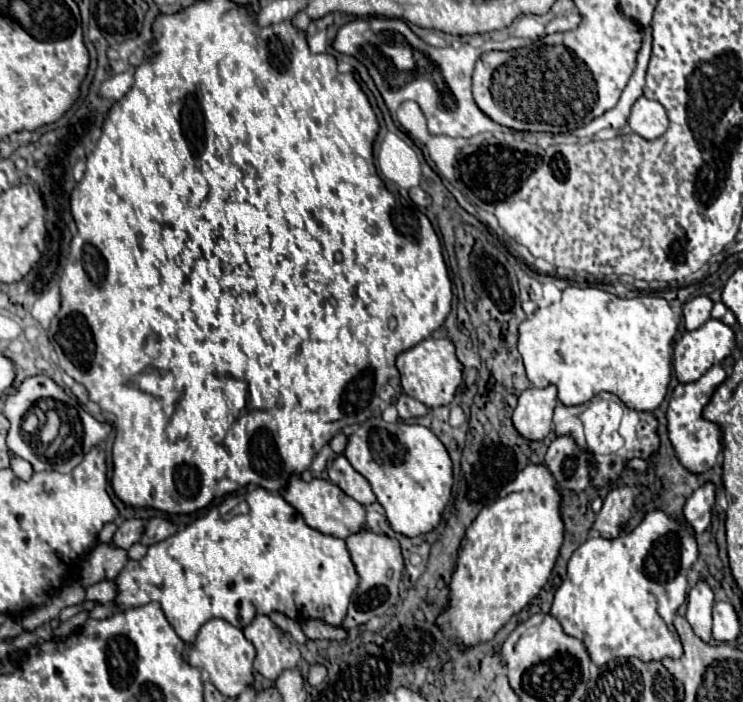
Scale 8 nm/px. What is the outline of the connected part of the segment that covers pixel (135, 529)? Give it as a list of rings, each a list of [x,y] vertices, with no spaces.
[[[128,519],[128,521],[124,521],[118,527],[118,531],[114,533],[110,545],[118,547],[118,549],[128,549],[136,541],[140,541],[142,531],[144,531],[144,521],[140,521],[140,519]]]

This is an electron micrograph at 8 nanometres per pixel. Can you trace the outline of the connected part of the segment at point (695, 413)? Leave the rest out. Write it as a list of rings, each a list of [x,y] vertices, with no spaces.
[[[714,365],[698,381],[680,383],[672,391],[672,399],[670,399],[670,405],[666,411],[668,437],[670,437],[670,443],[674,447],[678,461],[694,475],[708,471],[716,463],[716,457],[722,449],[722,433],[714,423],[702,419],[702,409],[708,405],[714,389],[718,389],[718,385],[722,385],[724,379],[726,379],[724,369],[720,365]]]

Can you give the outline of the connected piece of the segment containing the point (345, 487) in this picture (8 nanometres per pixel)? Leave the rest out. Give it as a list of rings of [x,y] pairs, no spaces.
[[[338,455],[332,461],[332,467],[328,469],[328,479],[330,483],[338,485],[348,497],[356,499],[360,505],[370,505],[376,501],[370,483],[352,469],[352,465],[348,463],[348,459],[344,455]]]

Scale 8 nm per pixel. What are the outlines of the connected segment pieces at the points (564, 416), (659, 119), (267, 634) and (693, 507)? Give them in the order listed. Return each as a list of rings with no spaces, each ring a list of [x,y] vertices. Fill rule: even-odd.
[[[558,403],[556,409],[554,409],[554,433],[556,433],[556,435],[570,435],[570,437],[576,441],[576,445],[588,453],[588,449],[586,449],[586,439],[584,439],[584,427],[582,427],[582,421],[580,421],[580,413],[582,413],[582,411],[584,411],[584,405],[566,407],[566,405]]]
[[[638,97],[628,117],[630,129],[644,139],[658,139],[668,129],[668,117],[658,101]]]
[[[258,615],[252,625],[244,627],[246,639],[256,647],[254,669],[270,681],[286,669],[298,667],[300,651],[290,633],[278,629],[266,615]]]
[[[702,485],[692,493],[684,505],[684,519],[692,525],[694,533],[702,533],[710,525],[710,509],[714,505],[714,487]]]

